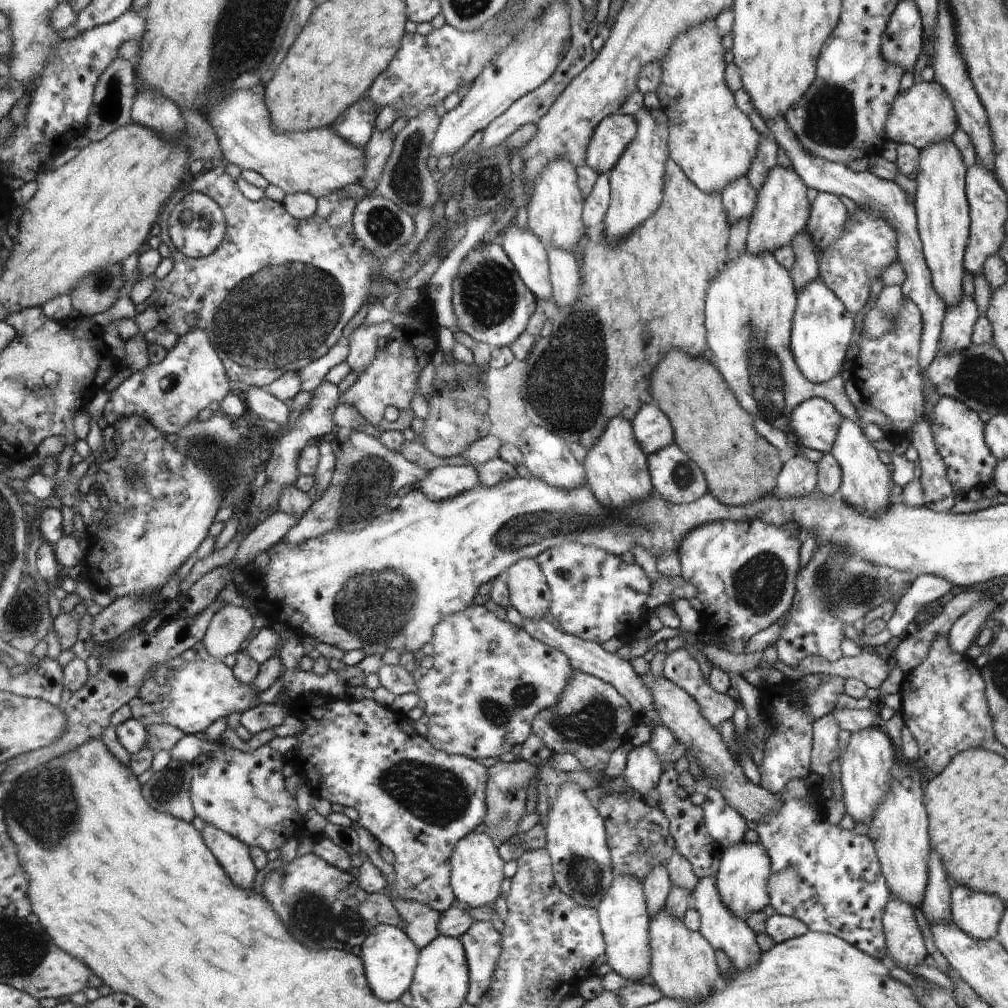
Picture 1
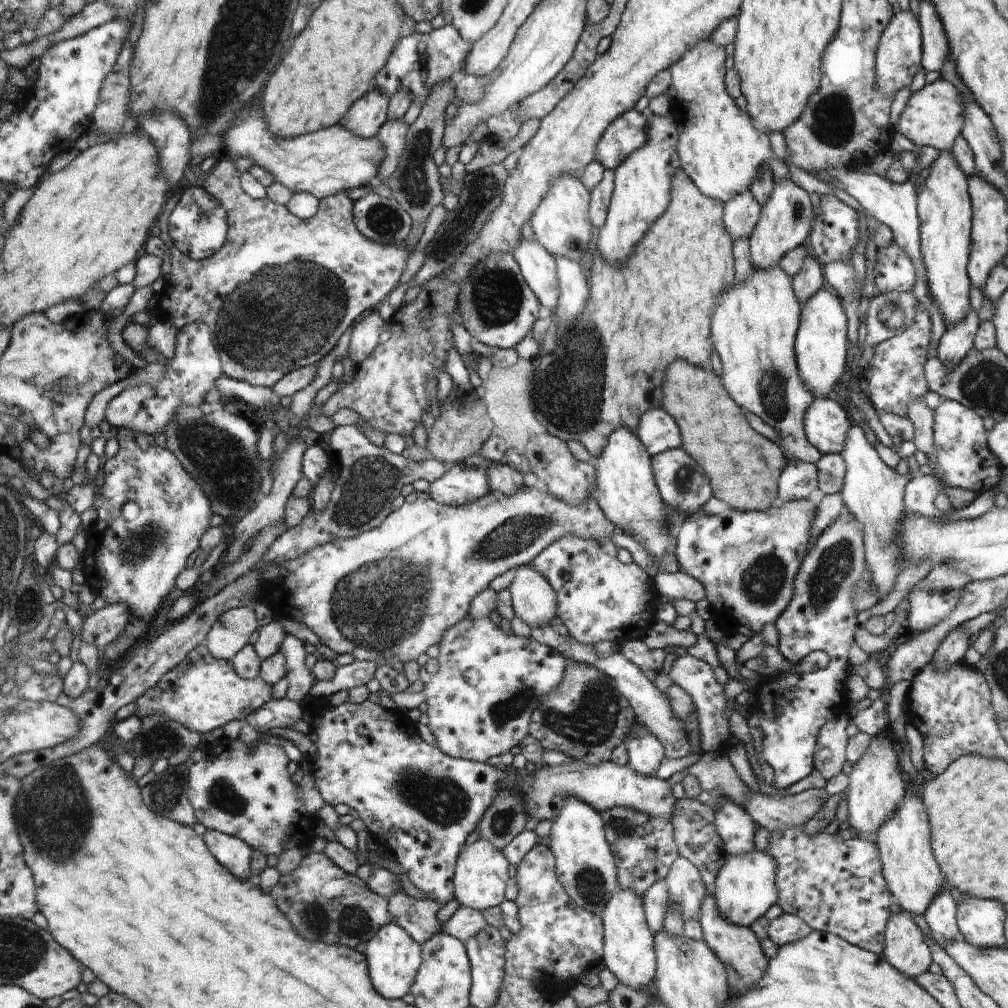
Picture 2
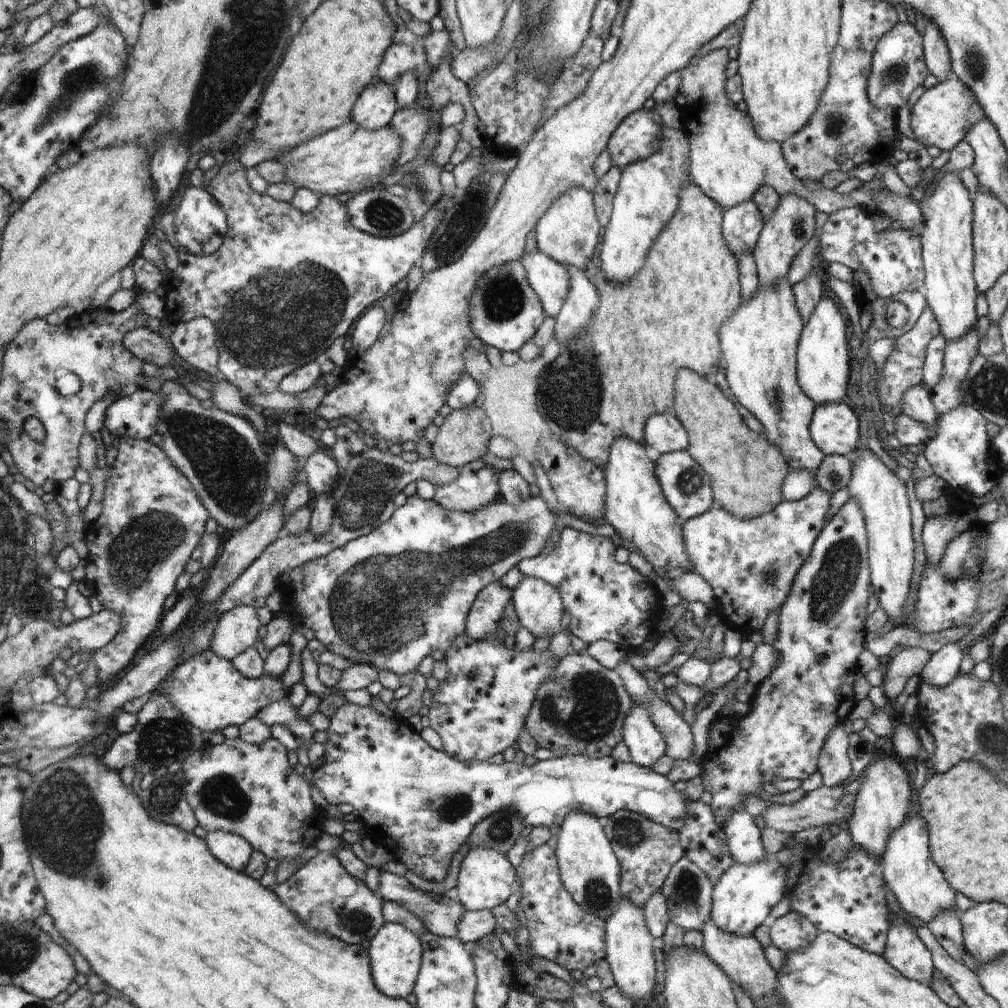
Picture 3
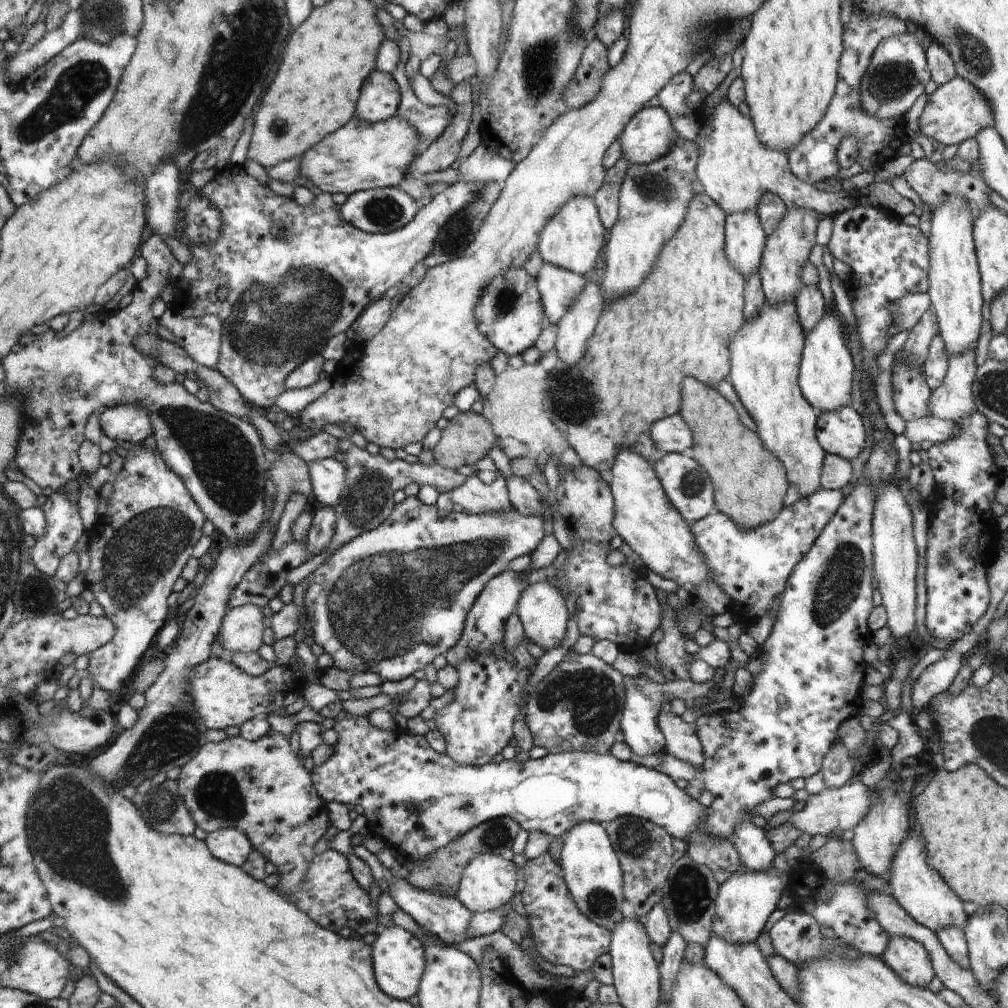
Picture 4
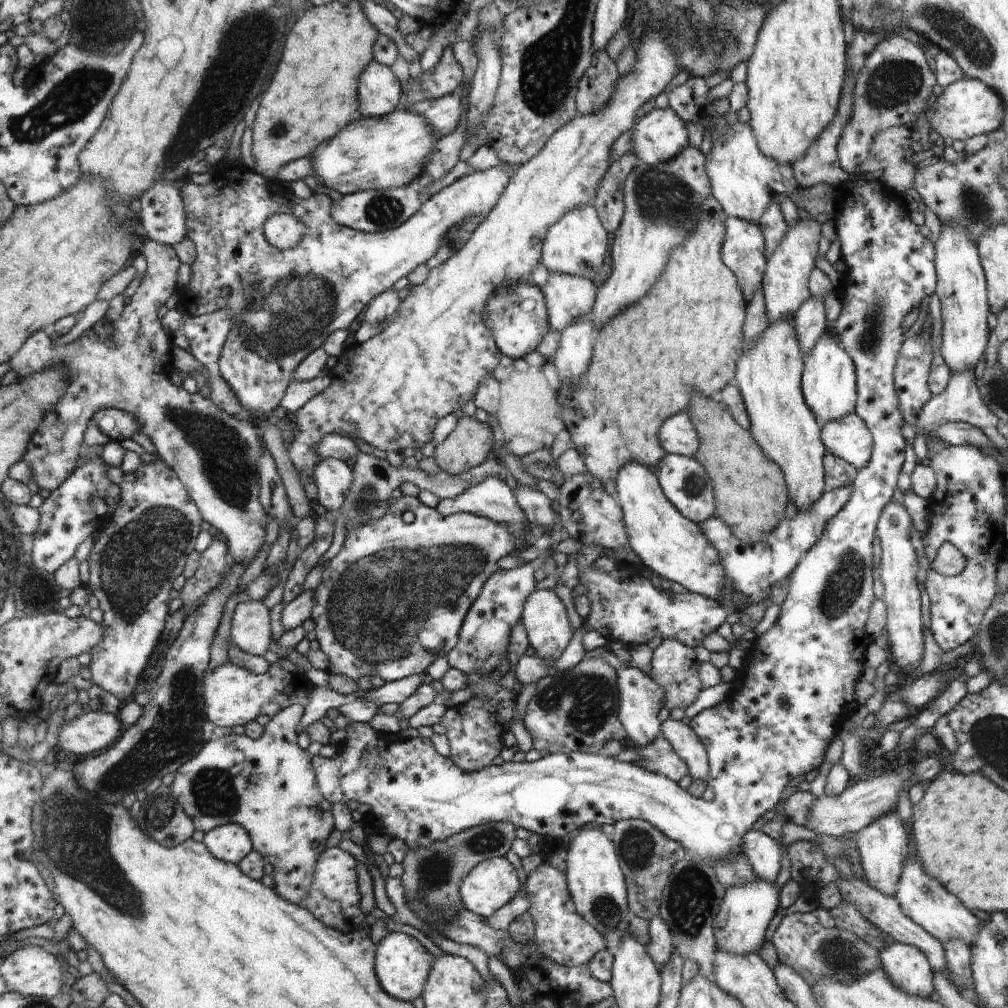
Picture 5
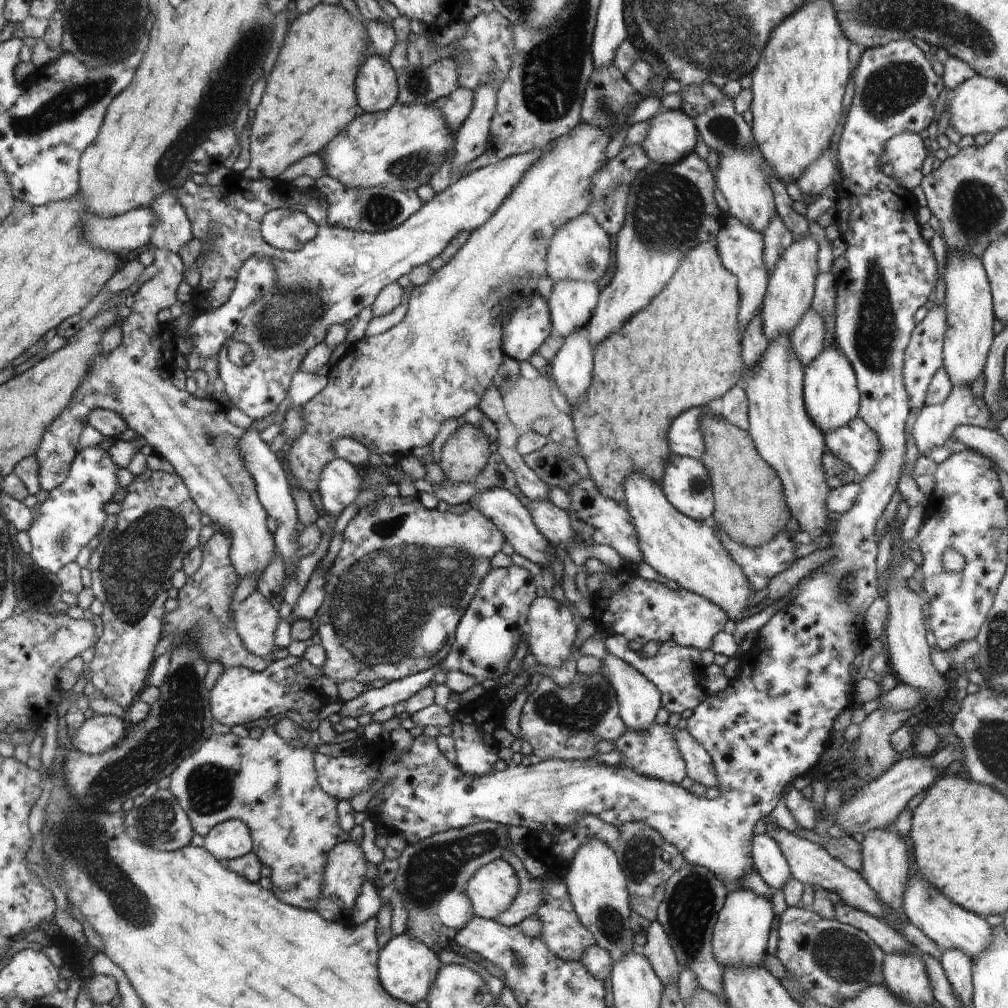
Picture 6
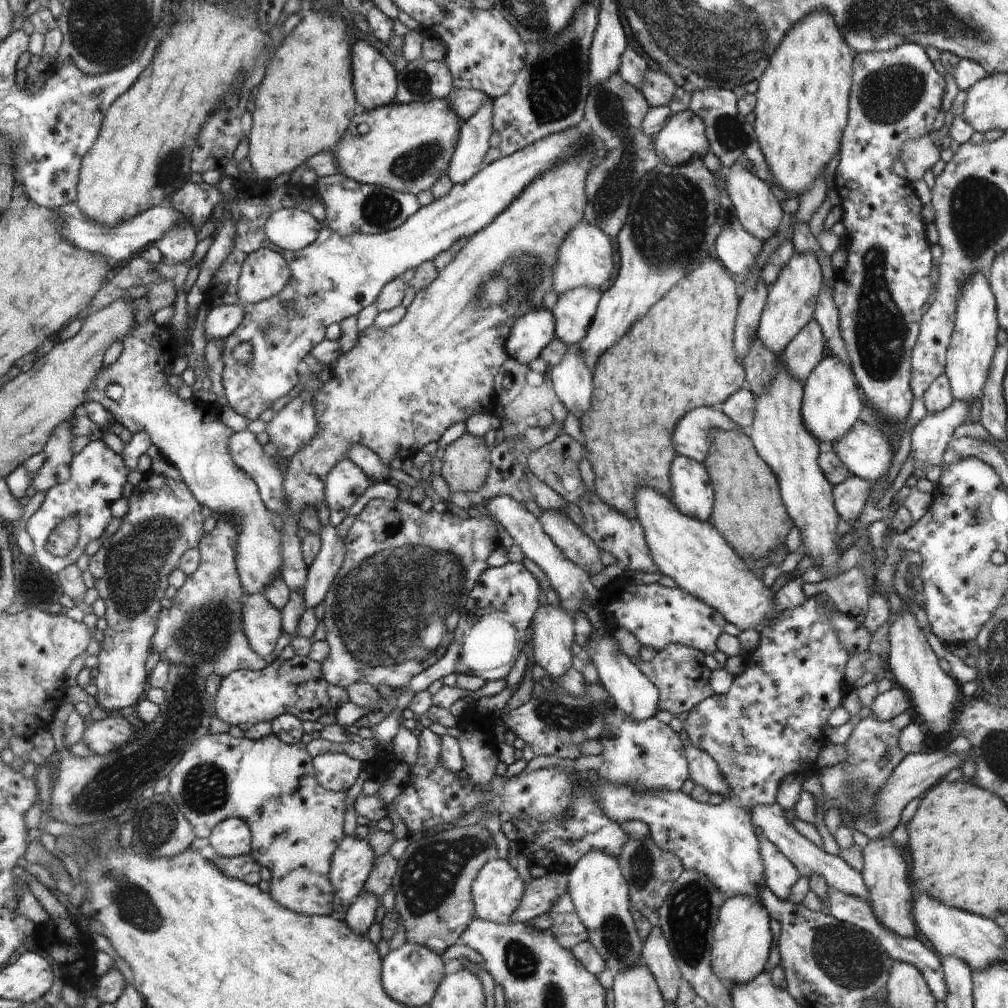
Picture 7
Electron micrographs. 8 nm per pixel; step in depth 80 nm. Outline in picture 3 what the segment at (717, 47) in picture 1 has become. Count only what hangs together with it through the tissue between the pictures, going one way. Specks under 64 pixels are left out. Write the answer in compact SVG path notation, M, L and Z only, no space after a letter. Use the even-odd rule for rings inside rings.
M711 50L707 55L694 56L693 60L680 74L679 108L685 113L688 121L686 132L689 137L689 172L694 185L697 185L706 196L712 198L723 208L733 208L736 204L753 200L758 188L772 186L779 196L796 194L806 198L820 217L832 215L842 208L858 207L874 211L874 196L884 190L885 184L877 176L864 188L858 187L848 196L838 194L833 189L820 188L808 190L785 161L781 145L772 140L762 140L752 126L748 114L740 114L734 102L724 92L724 70L728 64L728 50Z

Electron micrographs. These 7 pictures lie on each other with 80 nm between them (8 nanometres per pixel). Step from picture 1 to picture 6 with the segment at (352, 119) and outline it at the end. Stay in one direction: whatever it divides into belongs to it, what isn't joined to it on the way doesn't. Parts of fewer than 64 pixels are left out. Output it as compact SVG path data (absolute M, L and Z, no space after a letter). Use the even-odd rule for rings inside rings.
M369 51L356 81L357 104L363 113L378 113L396 106L400 99L398 74L389 60Z

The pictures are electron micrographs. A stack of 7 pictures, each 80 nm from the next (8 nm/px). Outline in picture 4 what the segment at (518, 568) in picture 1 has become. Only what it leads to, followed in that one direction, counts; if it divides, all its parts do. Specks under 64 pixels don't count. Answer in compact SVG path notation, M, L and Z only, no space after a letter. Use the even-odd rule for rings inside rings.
M539 580L526 586L526 590L522 592L521 600L518 600L517 616L520 618L525 636L529 638L530 643L542 646L545 652L562 644L562 640L566 636L568 608L564 604L564 598L548 581Z

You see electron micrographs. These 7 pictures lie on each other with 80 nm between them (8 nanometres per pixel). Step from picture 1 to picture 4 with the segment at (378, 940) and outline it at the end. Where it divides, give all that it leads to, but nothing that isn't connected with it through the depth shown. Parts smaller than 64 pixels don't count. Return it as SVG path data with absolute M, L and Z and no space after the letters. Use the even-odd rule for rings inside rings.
M382 927L372 943L373 972L378 985L389 997L408 1000L421 987L422 976L425 975L425 948L412 933L401 927Z

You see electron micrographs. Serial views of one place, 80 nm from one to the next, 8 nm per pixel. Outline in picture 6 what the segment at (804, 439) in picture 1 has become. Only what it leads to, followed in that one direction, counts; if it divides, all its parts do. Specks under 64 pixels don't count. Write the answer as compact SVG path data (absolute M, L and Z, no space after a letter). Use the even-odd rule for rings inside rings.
M858 416L850 424L824 434L823 440L829 453L846 462L861 478L876 468L878 436Z

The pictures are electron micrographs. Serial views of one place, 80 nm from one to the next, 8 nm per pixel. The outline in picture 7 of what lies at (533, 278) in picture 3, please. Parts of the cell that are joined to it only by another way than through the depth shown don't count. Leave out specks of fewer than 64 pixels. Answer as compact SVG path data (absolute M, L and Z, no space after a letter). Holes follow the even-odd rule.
M590 286L558 294L558 300L550 310L556 318L556 337L567 346L581 343L593 325L600 301L601 291Z

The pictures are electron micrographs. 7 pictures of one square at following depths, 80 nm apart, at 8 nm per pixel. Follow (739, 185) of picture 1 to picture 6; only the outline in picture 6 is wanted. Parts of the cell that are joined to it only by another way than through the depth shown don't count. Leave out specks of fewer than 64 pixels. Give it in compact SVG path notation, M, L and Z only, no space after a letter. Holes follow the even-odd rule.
M725 215L723 221L722 229L717 235L716 247L722 265L737 277L737 286L741 294L738 330L744 334L746 324L756 316L758 308L763 307L764 294L766 294L768 273L763 260L763 234L744 226L744 222L740 222L731 215Z

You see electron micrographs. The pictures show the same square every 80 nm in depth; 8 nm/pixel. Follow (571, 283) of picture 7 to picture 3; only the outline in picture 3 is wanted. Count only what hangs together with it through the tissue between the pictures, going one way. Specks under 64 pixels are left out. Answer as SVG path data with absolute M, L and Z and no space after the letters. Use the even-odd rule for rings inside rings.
M578 186L568 188L562 196L554 200L546 215L538 220L533 234L536 235L537 250L552 257L560 265L583 269L588 260L594 256L596 244L600 240L600 226L598 226L596 206L593 204L593 193Z

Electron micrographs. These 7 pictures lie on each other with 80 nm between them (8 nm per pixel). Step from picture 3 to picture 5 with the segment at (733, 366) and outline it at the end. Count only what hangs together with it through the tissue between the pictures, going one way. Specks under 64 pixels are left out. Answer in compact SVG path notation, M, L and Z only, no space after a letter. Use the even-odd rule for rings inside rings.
M786 316L778 322L769 324L754 348L742 350L742 357L737 361L737 373L733 383L742 394L742 400L750 418L750 432L753 433L766 456L781 466L788 482L789 497L793 498L792 502L797 508L806 512L806 508L812 508L812 504L825 492L823 459L828 453L821 442L820 423L815 419L814 412L806 405L801 390L804 358L805 355L798 343L798 332L796 332L794 320Z

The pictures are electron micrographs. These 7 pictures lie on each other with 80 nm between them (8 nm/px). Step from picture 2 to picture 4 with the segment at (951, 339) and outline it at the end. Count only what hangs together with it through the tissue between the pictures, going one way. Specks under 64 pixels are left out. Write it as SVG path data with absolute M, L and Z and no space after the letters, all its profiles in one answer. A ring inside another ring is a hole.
M976 348L948 358L948 370L942 384L931 391L930 415L938 419L958 421L977 412L972 398L976 372Z

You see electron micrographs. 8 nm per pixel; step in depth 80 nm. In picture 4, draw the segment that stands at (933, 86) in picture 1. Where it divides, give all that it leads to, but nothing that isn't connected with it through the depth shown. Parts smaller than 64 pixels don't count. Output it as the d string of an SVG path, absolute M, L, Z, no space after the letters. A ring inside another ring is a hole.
M955 77L948 80L928 96L928 103L919 119L919 128L922 136L934 138L946 147L960 145L968 139L974 138L980 130L994 127L994 114L990 110L990 104L982 92L974 84Z

